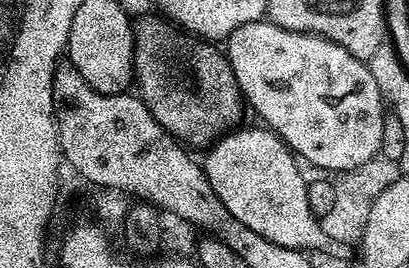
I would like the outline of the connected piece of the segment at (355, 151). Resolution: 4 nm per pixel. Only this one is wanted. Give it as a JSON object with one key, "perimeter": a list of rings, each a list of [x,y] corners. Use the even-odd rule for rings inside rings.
{"perimeter":[[[263,18],[232,30],[224,41],[224,55],[243,101],[254,107],[255,114],[262,119],[259,121],[274,132],[296,157],[306,159],[312,167],[323,168],[326,174],[355,171],[383,151],[388,112],[370,73],[370,65],[348,54],[348,50],[339,44],[310,32],[284,30]]]}

